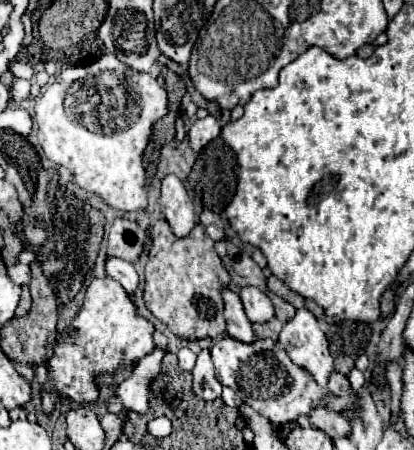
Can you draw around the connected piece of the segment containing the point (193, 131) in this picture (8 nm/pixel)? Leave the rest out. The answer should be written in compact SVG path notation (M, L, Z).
M206 116L204 120L196 120L188 130L188 140L194 152L200 152L206 144L210 144L220 134L220 124L216 116Z

